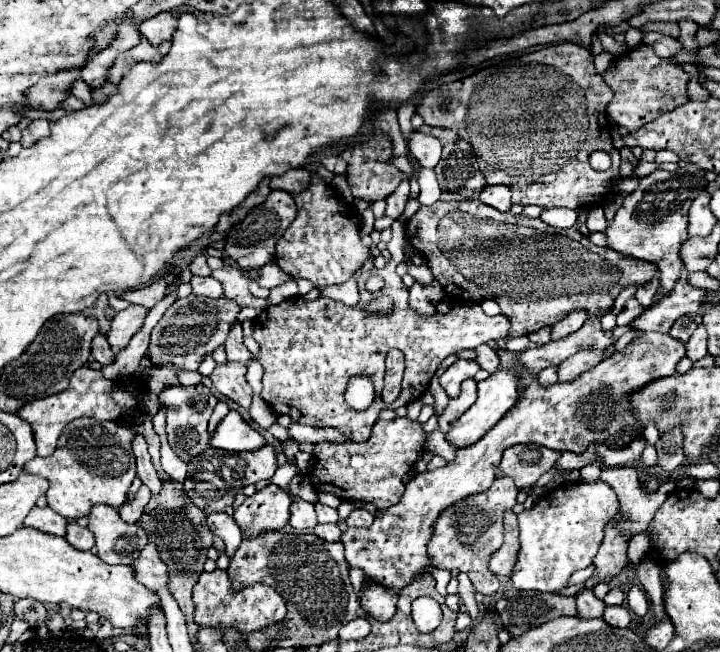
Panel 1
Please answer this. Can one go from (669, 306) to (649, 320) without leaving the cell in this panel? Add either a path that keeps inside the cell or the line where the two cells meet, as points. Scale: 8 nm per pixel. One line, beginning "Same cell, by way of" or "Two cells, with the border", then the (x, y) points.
Same cell, by way of (659, 311)

